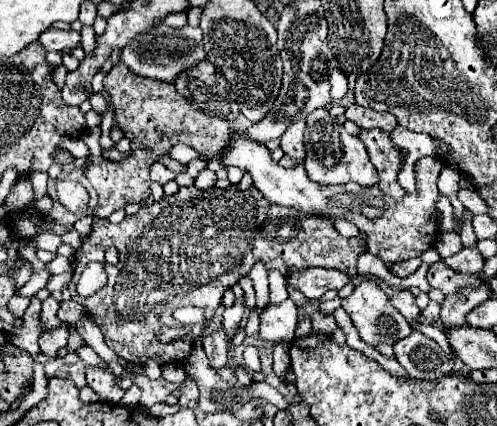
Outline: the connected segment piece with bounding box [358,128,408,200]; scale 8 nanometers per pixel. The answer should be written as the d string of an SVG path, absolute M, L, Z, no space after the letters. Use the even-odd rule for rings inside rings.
M360 128L358 138L364 142L370 160L380 174L380 190L386 196L392 196L392 200L402 200L408 192L398 184L398 174L404 164L400 148L392 142L388 132L380 132L378 128Z

